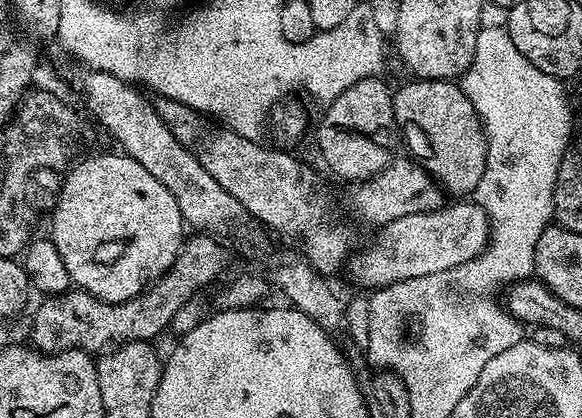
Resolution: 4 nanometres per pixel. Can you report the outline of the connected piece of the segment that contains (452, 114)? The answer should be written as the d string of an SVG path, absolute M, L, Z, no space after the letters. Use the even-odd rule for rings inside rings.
M408 79L408 84L403 84L394 89L395 98L395 123L401 133L401 140L407 143L407 148L417 163L426 172L431 173L436 181L452 197L467 198L472 195L481 182L481 174L485 174L485 158L487 157L487 136L483 133L483 121L475 113L473 102L463 93L458 83L450 80L421 80Z

